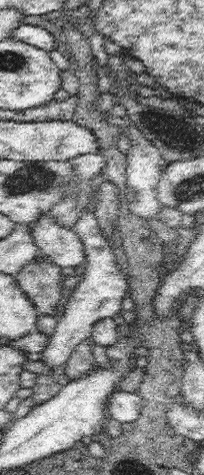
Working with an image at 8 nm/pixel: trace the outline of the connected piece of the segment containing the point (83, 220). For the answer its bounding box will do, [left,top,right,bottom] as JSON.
[31,207,129,403]

